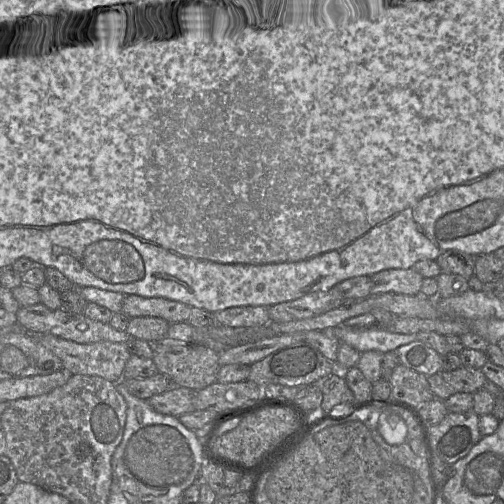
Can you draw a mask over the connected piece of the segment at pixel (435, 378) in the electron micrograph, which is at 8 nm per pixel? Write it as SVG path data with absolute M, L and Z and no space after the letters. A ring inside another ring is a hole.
M464 365L452 371L442 369L427 379L434 396L442 401L456 393L474 394L487 381L481 370Z

